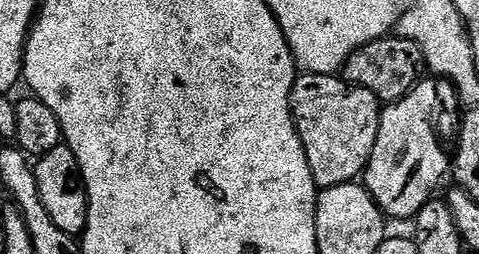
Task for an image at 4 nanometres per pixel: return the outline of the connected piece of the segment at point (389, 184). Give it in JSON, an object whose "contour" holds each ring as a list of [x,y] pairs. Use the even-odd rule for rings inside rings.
{"contour":[[[431,77],[422,78],[418,84],[415,85],[413,91],[407,96],[403,96],[399,101],[390,102],[386,108],[382,110],[379,114],[379,130],[377,131],[377,143],[373,147],[373,155],[369,159],[366,170],[361,178],[362,184],[369,191],[369,195],[372,199],[379,204],[379,210],[385,214],[388,218],[391,217],[407,217],[407,219],[413,219],[421,211],[421,207],[425,207],[425,203],[429,200],[432,200],[435,188],[439,185],[439,180],[443,176],[448,176],[449,173],[449,153],[446,153],[445,150],[439,146],[439,137],[435,134],[435,125],[431,120],[435,117],[435,107],[439,99],[439,89],[437,87],[438,82]]]}

